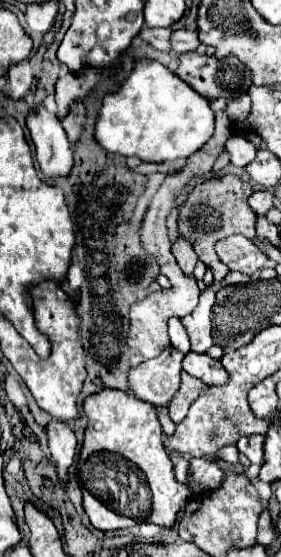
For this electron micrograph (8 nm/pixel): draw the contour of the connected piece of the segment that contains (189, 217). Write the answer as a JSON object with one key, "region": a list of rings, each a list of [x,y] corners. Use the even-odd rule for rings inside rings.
{"region":[[[224,175],[224,177],[214,177],[204,183],[200,183],[186,199],[186,203],[180,207],[178,215],[178,229],[180,233],[194,245],[196,255],[200,261],[204,261],[208,267],[212,267],[214,279],[222,279],[230,269],[220,261],[216,255],[216,243],[224,237],[230,237],[234,233],[242,233],[246,239],[254,239],[256,231],[256,215],[248,207],[248,197],[252,195],[250,183],[238,179],[236,175]]]}

